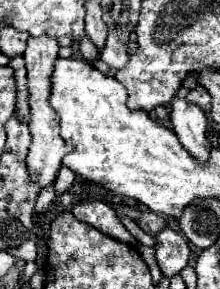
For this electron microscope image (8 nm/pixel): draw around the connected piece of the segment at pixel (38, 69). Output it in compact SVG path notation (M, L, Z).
M38 36L28 40L28 48L24 52L26 60L26 78L28 78L28 106L30 106L30 132L32 132L32 144L28 150L28 168L32 172L32 182L36 182L40 188L54 182L60 166L62 156L68 152L68 146L64 146L64 140L58 132L58 116L54 114L54 108L50 106L50 78L54 70L54 62L58 56L58 42L48 36Z

